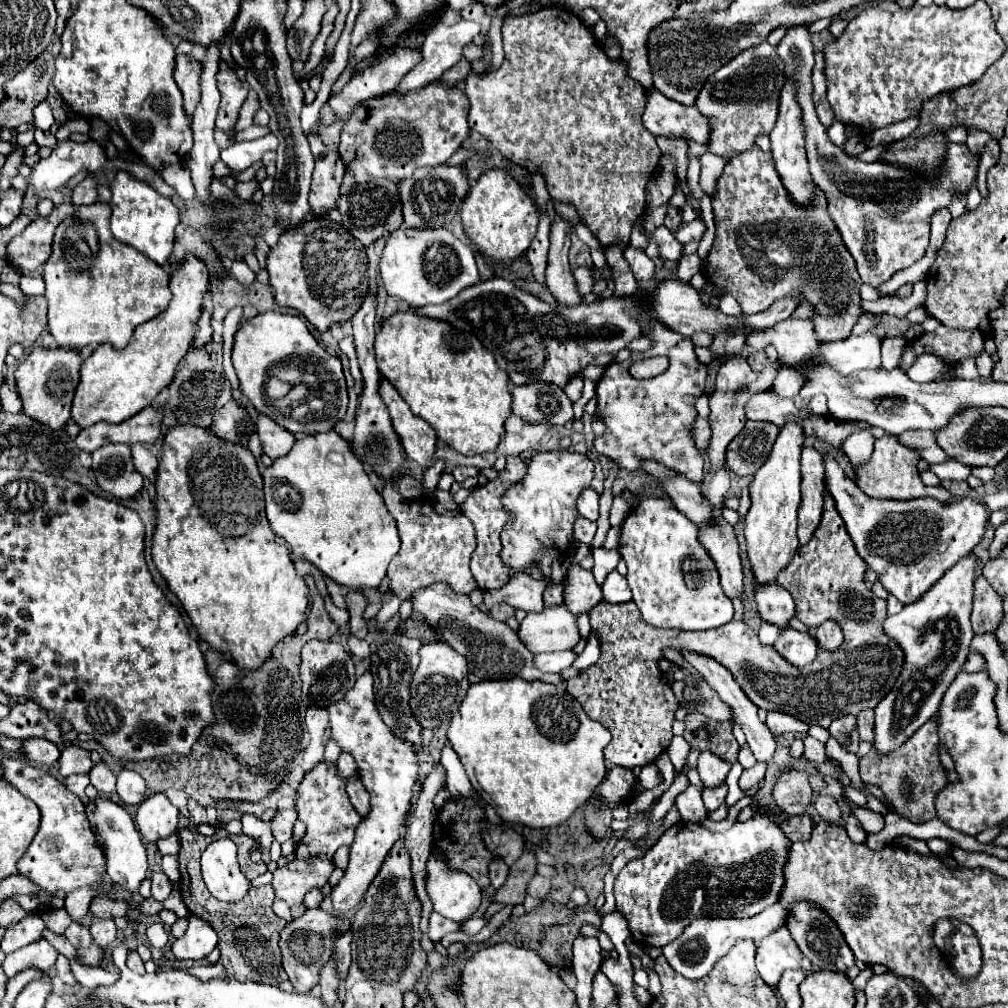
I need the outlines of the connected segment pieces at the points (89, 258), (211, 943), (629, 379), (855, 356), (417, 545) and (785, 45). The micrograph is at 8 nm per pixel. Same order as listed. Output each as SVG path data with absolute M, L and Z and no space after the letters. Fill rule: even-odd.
M97 202L77 206L75 214L61 222L53 238L53 254L43 266L45 298L49 302L49 332L61 348L83 348L111 344L121 350L127 346L135 326L165 312L171 300L169 274L157 262L145 258L145 254L117 242L109 230L111 208L109 204Z
M196 916L189 918L187 932L177 938L169 950L177 960L201 960L217 946L217 934L213 928Z
M645 326L645 334L653 340L653 348L647 352L635 352L627 362L607 366L597 384L597 408L607 424L607 432L595 438L595 450L613 458L628 471L639 469L643 459L657 460L677 474L683 474L687 480L699 484L703 480L703 458L695 448L689 426L697 416L695 400L705 390L707 364L695 356L693 342L687 336L673 334L671 330L665 330L665 326ZM665 354L671 364L663 374L649 380L637 380L629 374L627 366L635 360ZM633 456L640 456L640 459L631 459Z
M861 334L849 336L839 342L821 344L821 354L817 360L829 364L835 372L847 376L859 370L881 368L881 338L877 334Z
M379 476L379 480L383 484L381 494L387 504L387 510L391 512L391 516L397 520L397 526L399 526L401 550L389 564L387 592L381 592L379 588L365 588L365 586L357 588L357 592L361 592L369 604L375 604L375 602L381 602L387 594L399 596L399 600L405 602L411 598L415 590L427 588L429 584L437 584L437 582L445 582L455 592L461 592L461 594L469 594L477 590L479 586L469 570L469 554L473 552L473 546L475 546L473 524L469 522L469 518L465 518L463 514L459 516L437 514L433 510L431 500L423 500L423 498L407 500L395 490L393 480L387 480L383 476Z
M809 24L791 26L777 44L777 54L785 62L785 74L799 82L797 100L803 108L807 132L805 148L813 182L827 194L829 214L833 214L833 222L837 222L841 238L857 262L861 280L877 288L895 272L923 258L929 244L929 220L933 210L949 206L953 188L967 192L977 174L979 162L965 144L949 144L949 154L945 156L945 166L941 166L939 184L931 184L929 178L917 178L909 170L893 170L893 166L881 166L879 162L865 164L853 156L847 156L841 148L831 144L827 130L821 126L811 102L811 68L815 64L811 38L813 34L809 32Z

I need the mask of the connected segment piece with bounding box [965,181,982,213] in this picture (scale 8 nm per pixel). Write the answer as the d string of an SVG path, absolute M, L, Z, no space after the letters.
M977 181L974 182L966 196L967 204L965 206L965 213L970 212L971 210L975 210L975 208L977 208L977 206L979 206L982 201L982 197L976 185Z

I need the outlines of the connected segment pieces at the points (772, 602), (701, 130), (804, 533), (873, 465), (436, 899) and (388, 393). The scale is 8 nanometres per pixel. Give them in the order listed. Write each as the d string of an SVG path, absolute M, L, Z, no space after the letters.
M769 584L755 588L755 602L759 608L759 616L763 622L777 626L779 630L789 628L789 620L795 618L795 602L785 588Z
M649 92L643 126L653 134L689 136L703 146L709 144L709 134L713 132L709 118L705 118L695 106L681 106L665 98L661 92Z
M807 446L801 452L801 506L799 506L799 542L805 546L817 530L823 514L823 462L821 454Z
M885 434L883 438L875 440L875 452L873 452L871 460L857 470L857 484L863 492L867 492L869 496L879 498L879 500L885 500L885 498L887 500L915 500L915 498L929 496L937 502L947 502L949 492L943 486L931 488L921 482L919 468L917 468L919 460L921 460L921 456L917 450L901 444L897 440L897 436Z
M431 850L431 856L427 858L427 876L425 876L425 888L427 894L433 902L433 910L449 920L455 922L463 922L467 920L481 904L481 888L479 884L463 870L457 870L453 866L449 866L449 860L445 858L445 854L439 856L439 850Z
M381 378L379 394L389 410L393 430L397 432L405 454L423 468L429 468L433 464L431 458L435 454L435 442L437 442L435 430L409 410L407 402L403 402L403 398L389 380Z

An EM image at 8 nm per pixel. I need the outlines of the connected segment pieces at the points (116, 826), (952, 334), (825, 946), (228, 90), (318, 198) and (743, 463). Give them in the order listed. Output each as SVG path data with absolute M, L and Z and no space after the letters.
M107 798L89 800L89 804L85 806L85 812L87 812L89 822L95 826L99 842L103 844L105 858L107 858L107 874L111 876L111 880L117 886L127 890L129 896L139 894L139 886L147 874L147 856L145 856L145 846L141 842L141 836L133 824L129 812Z
M941 324L941 328L937 328L935 332L915 338L915 344L907 344L899 368L907 370L913 364L913 358L923 352L937 354L949 362L959 360L969 354L977 356L983 352L983 342L985 342L985 334L977 328L975 330L953 330Z
M793 906L793 914L787 916L787 926L799 950L811 960L813 968L847 972L851 966L855 966L855 956L849 950L845 938L841 938L841 932L837 926L833 926L833 920L827 914L821 914L821 910L813 910L813 906Z
M219 62L219 72L217 72L217 86L221 92L221 106L217 114L217 128L231 134L235 130L239 110L243 102L247 100L247 84L241 82L235 74L233 68L229 68L227 62Z
M315 132L309 134L309 146L315 156L309 204L315 218L325 218L337 206L345 164L341 158L337 158L337 154L333 154L333 150L325 150Z
M747 420L741 434L737 434L737 438L729 444L729 470L733 470L737 476L753 476L771 454L779 432L781 428L771 422Z

